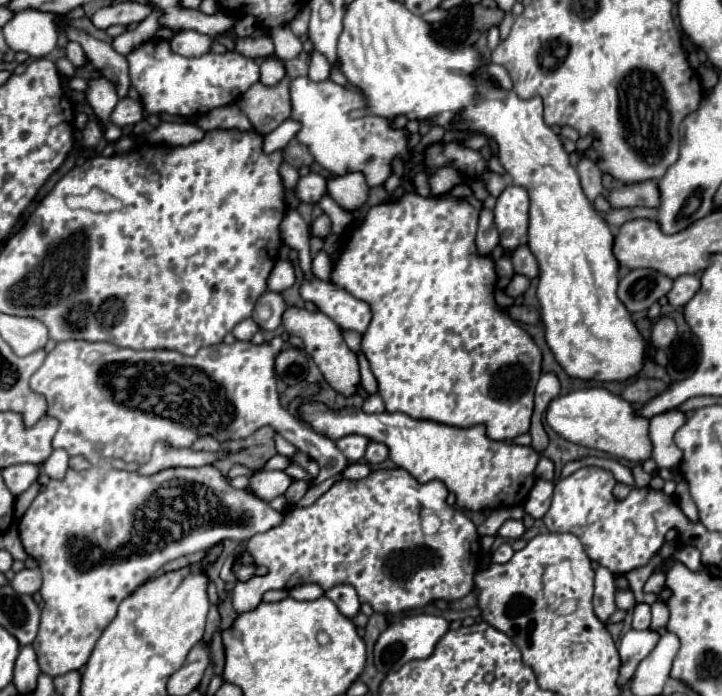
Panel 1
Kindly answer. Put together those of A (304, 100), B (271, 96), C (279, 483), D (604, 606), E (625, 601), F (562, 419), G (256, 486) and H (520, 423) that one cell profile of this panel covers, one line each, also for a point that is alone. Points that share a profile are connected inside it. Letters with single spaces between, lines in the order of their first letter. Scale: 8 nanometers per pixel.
A
B
C G
D
E
F
H

